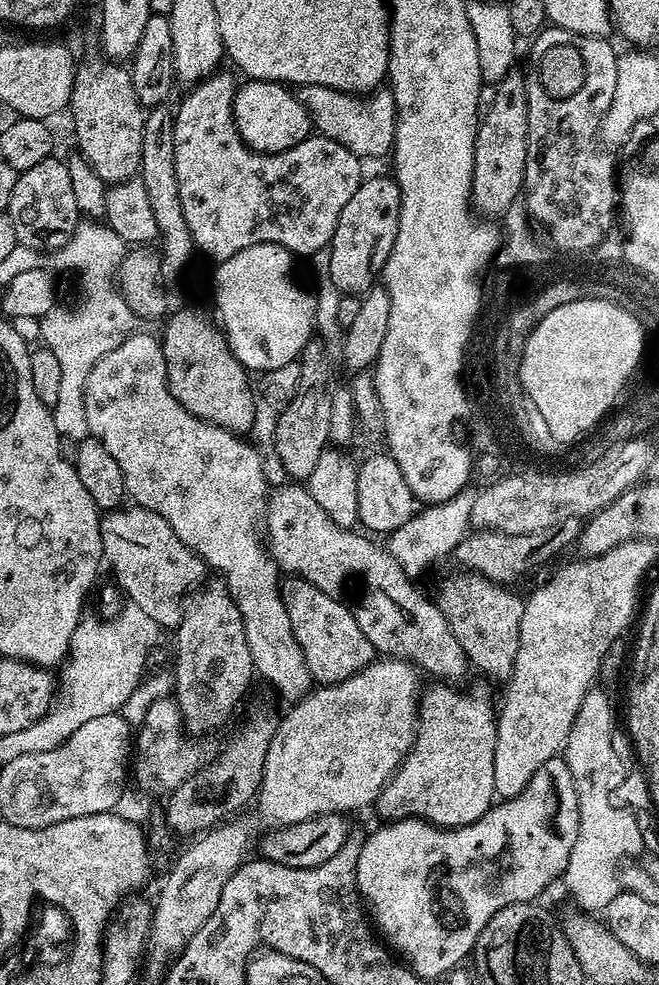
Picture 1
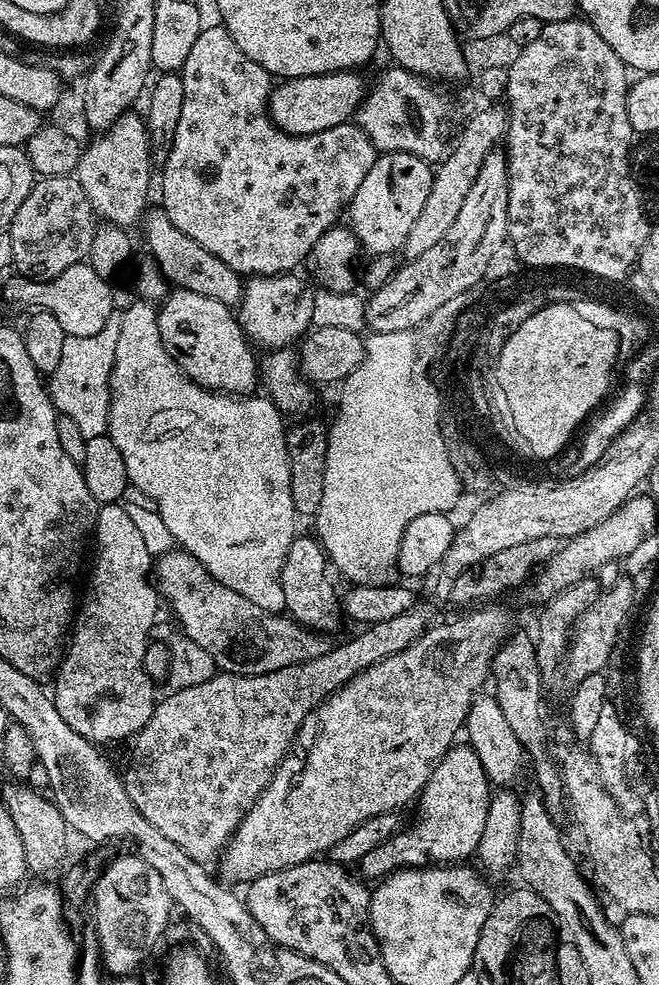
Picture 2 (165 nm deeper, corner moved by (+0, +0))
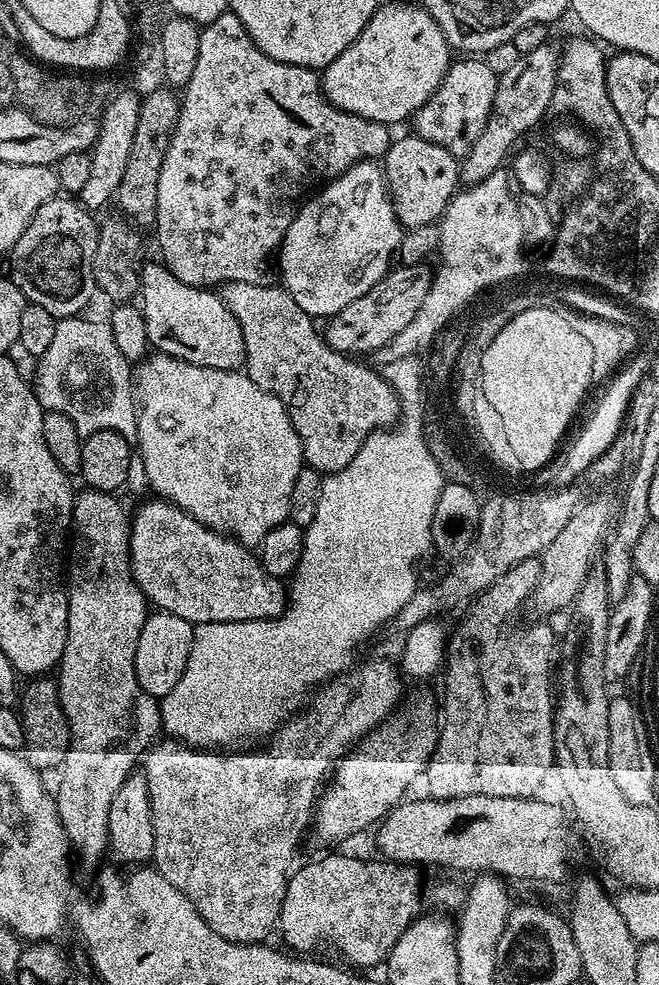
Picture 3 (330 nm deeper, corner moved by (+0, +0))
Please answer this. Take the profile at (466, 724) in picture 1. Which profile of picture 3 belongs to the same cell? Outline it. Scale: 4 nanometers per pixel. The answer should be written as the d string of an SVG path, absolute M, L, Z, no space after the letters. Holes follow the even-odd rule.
M324 856L321 860L312 860L301 863L296 872L288 879L286 886L286 898L282 902L282 910L278 921L278 932L284 935L284 940L289 944L287 947L296 954L312 954L316 947L319 946L320 940L324 944L329 944L336 952L341 952L349 965L357 964L360 968L372 968L375 964L383 965L388 956L394 950L394 942L402 938L402 934L412 925L413 920L417 919L420 908L420 876L415 872L417 870L411 864L397 864L391 860L375 858L376 860L359 860L356 856Z

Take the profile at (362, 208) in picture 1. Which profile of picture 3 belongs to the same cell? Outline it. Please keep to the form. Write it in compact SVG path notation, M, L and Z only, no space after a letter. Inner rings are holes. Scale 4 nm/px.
M415 134L393 139L382 157L384 180L388 183L388 196L405 229L434 224L443 216L448 203L461 187L461 161L442 146L426 142Z

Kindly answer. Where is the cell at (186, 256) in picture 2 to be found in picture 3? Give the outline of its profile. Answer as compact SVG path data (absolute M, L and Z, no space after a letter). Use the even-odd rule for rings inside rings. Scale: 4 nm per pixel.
M226 282L219 285L218 295L221 302L234 314L238 326L242 330L244 343L244 368L248 377L266 394L274 394L282 406L286 406L286 414L290 414L290 422L302 442L304 462L319 474L331 474L342 470L362 450L366 438L371 432L384 430L399 417L402 405L392 385L384 379L375 367L362 364L361 359L336 352L322 339L318 328L315 328L313 317L307 316L290 298L290 294L282 287L276 288L272 282L251 284L250 282Z

